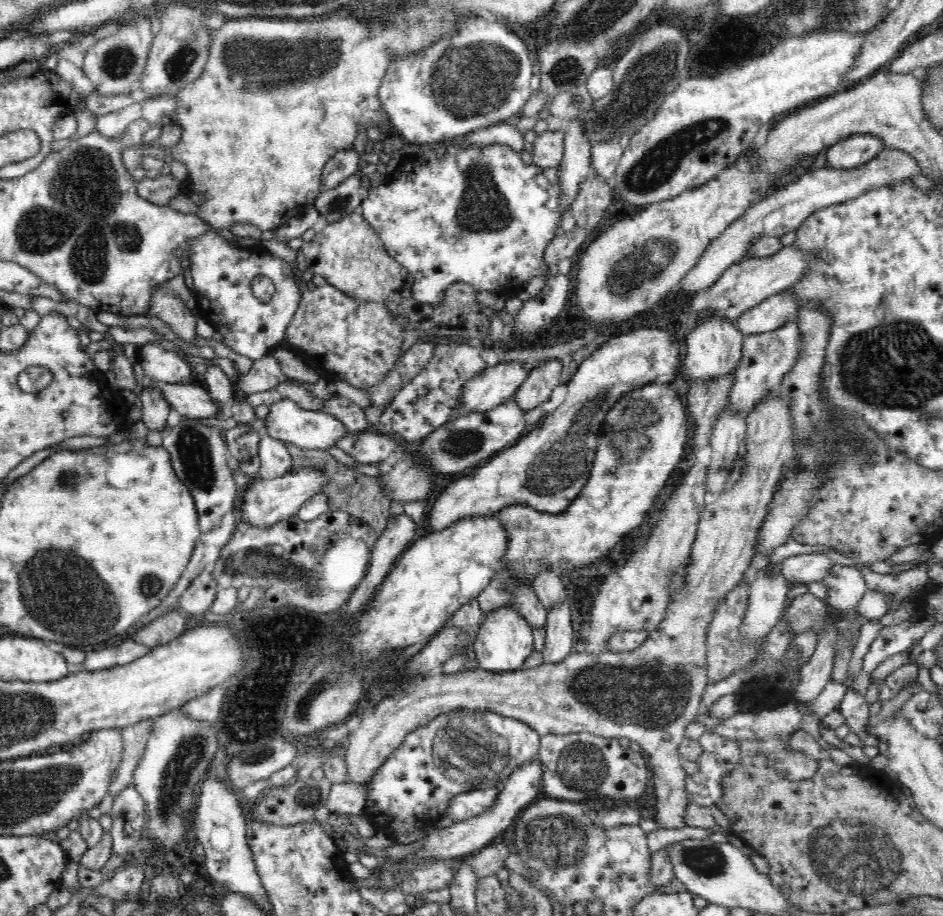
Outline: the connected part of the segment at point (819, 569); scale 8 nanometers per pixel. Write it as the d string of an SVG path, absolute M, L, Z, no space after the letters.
M826 553L800 554L785 558L778 564L780 573L790 582L790 585L810 582L820 582L828 576L834 566L832 558Z

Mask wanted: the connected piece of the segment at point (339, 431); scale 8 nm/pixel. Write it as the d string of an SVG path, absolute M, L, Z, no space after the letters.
M283 399L270 406L265 421L266 434L271 438L321 453L328 451L331 446L336 444L337 440L350 434L344 424L334 416L322 411L303 410L296 402L289 399Z

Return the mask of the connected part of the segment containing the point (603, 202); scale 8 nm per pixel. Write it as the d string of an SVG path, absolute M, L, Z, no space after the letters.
M592 172L589 173L572 204L575 224L591 233L596 228L596 224L604 218L604 212L611 205L613 197L612 186L603 178L593 176Z

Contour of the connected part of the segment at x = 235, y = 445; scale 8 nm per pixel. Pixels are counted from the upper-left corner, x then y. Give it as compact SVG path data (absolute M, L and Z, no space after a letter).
M239 425L231 430L226 431L226 447L240 463L240 471L256 477L259 472L259 442L261 432L255 430L252 425Z

